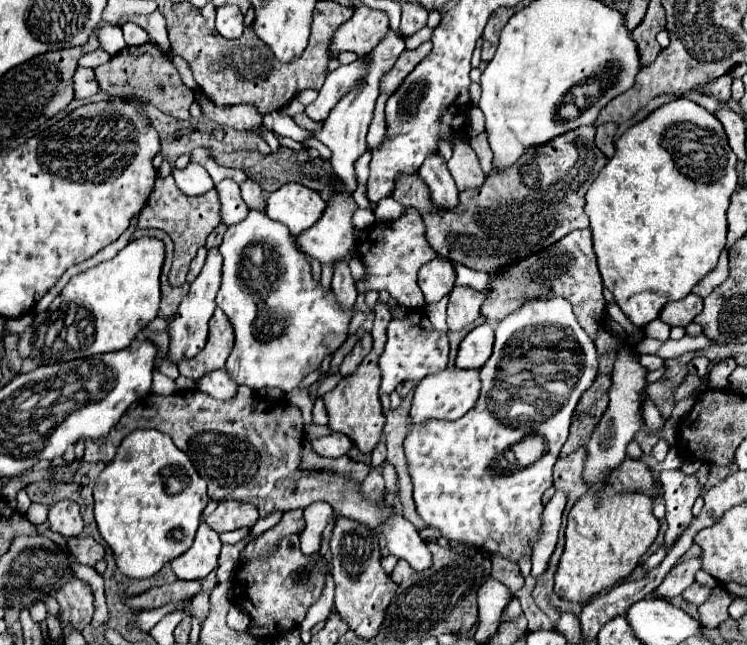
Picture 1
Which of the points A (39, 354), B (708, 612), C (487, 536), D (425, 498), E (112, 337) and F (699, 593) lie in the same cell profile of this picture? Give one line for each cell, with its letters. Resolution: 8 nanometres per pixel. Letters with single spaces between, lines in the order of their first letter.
A E
B
C D
F

